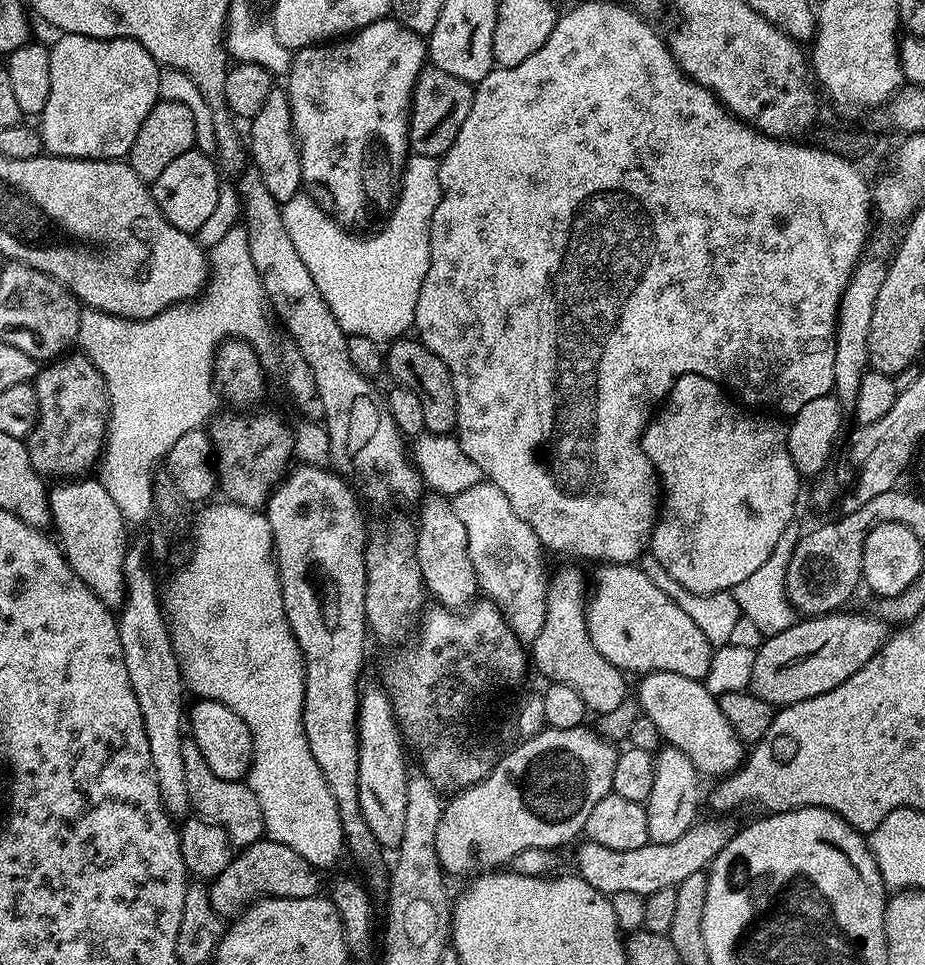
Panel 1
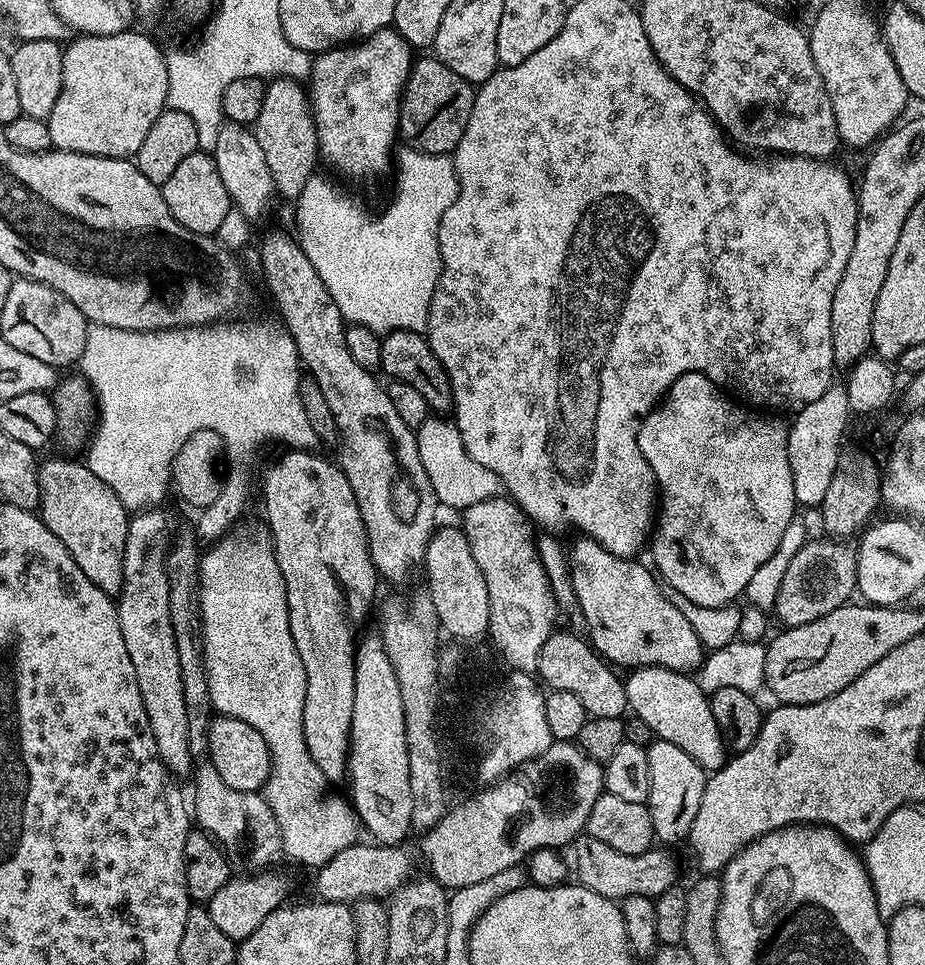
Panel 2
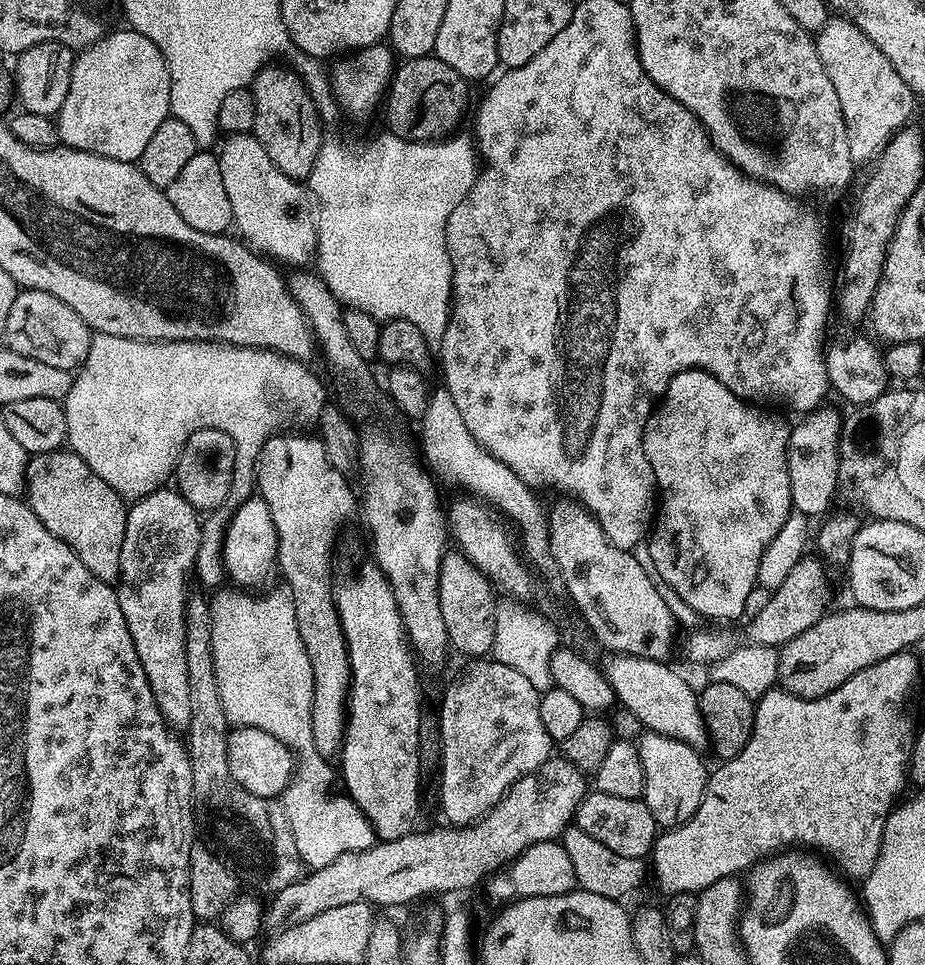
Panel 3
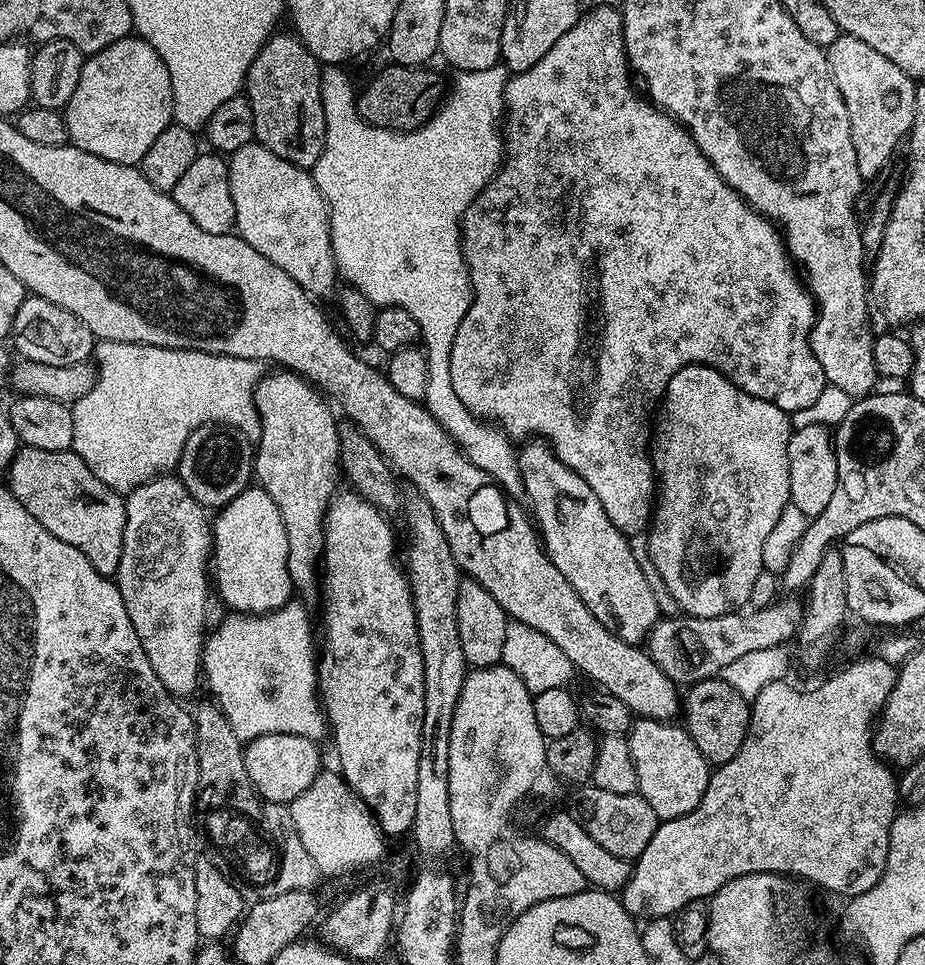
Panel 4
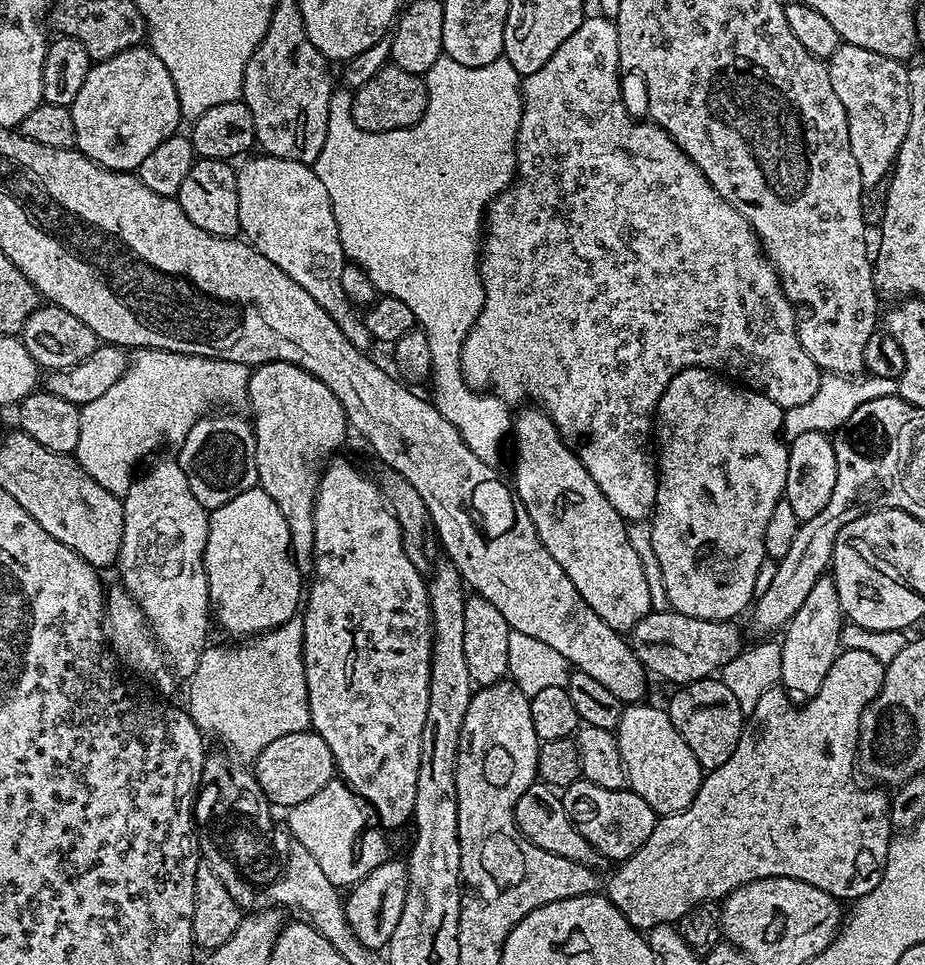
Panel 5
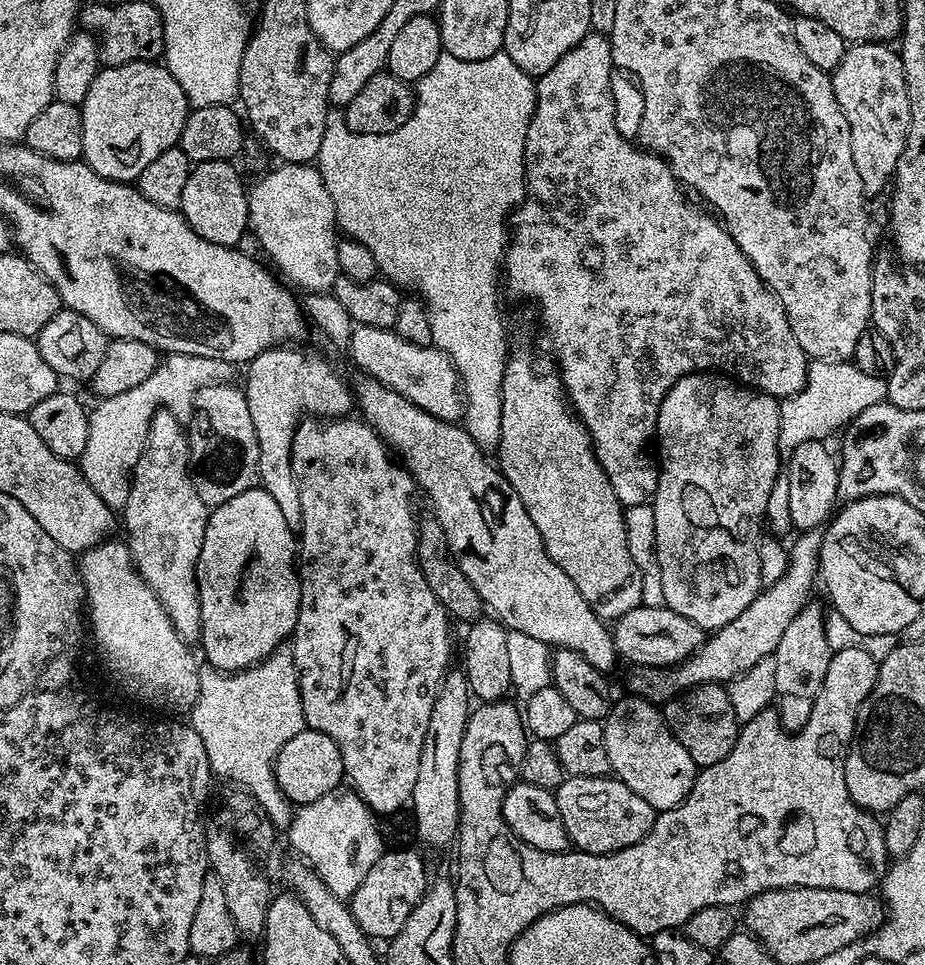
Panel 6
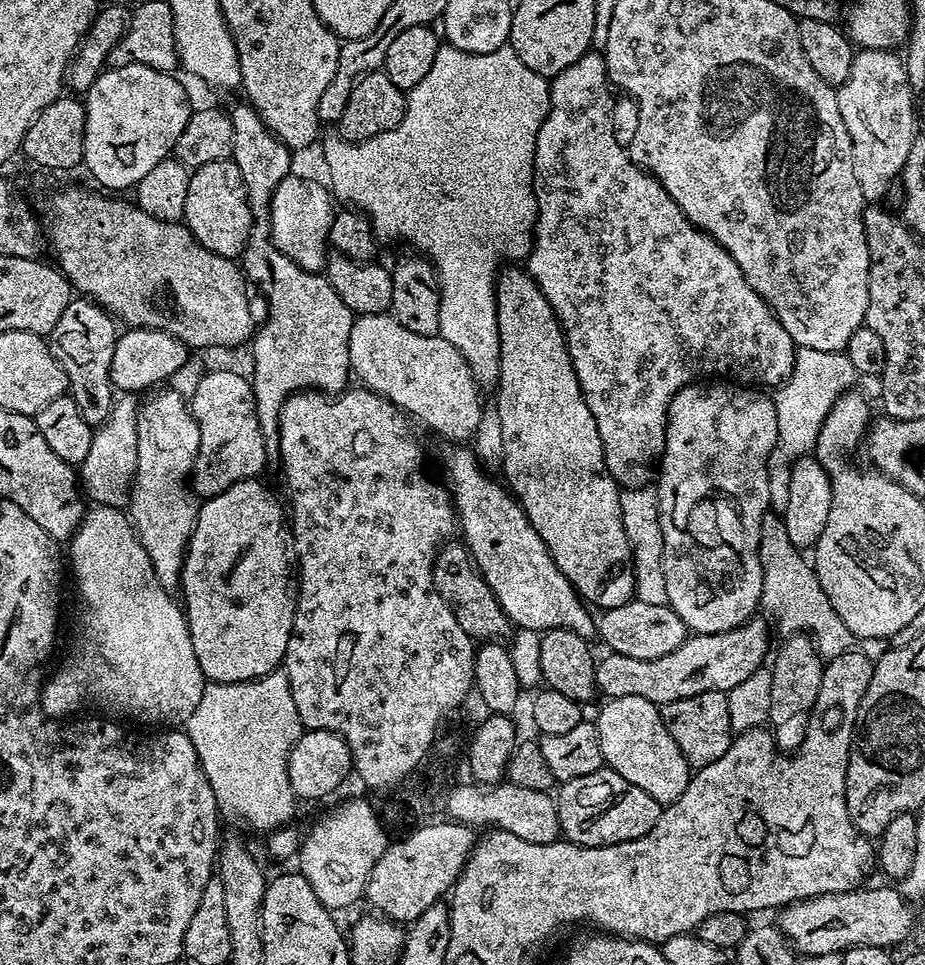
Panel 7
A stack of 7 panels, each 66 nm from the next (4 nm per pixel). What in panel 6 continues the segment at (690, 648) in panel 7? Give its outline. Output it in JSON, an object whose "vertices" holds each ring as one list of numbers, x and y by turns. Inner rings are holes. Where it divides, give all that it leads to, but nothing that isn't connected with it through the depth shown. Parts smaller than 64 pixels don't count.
{"vertices":[[804,530,788,548,788,565,784,576,775,583,767,585,734,622,715,629,705,639,704,645,690,659,682,661,675,668,641,668,631,669,628,676,628,692,648,700,651,704,663,706,677,694,683,694,690,688,700,684,724,684,736,676,750,670,756,662,771,657,775,653,778,642,786,626,794,622,794,618,809,603,808,591,812,583,817,583,820,570,820,547,824,541,824,533,820,530]]}

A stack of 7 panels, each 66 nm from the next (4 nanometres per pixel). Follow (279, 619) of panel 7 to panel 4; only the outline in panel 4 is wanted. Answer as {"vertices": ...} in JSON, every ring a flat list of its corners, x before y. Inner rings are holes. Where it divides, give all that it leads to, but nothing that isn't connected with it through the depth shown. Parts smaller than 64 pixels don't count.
{"vertices":[[249,486,215,513,211,521,212,551,210,576,224,604,236,614,276,612,293,599,294,589,288,569,288,539,274,506,274,498,259,486]]}

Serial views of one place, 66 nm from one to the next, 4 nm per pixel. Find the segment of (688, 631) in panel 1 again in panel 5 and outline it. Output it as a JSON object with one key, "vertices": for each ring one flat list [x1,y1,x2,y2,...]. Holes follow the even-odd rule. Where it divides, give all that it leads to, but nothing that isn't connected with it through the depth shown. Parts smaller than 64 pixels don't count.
{"vertices":[[524,407,514,416,516,497,526,506,526,514,530,514,542,546,566,570,566,578,574,582,574,590,582,594,586,606,606,626,621,634,631,633,633,626,653,611,653,606,650,586,646,586,646,570,642,570,638,553,630,546,628,524,606,502,606,494,598,490,598,482,590,478,579,455,568,449,571,447,552,419,539,407]]}

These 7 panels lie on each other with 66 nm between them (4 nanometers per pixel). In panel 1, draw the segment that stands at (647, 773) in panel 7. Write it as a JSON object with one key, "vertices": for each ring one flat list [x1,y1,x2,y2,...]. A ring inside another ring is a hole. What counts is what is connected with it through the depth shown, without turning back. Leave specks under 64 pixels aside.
{"vertices":[[664,746,654,756,654,786,646,801,646,826,648,838,653,844,678,842,686,830,697,823,700,812,700,780,694,762,682,754,682,750]]}

